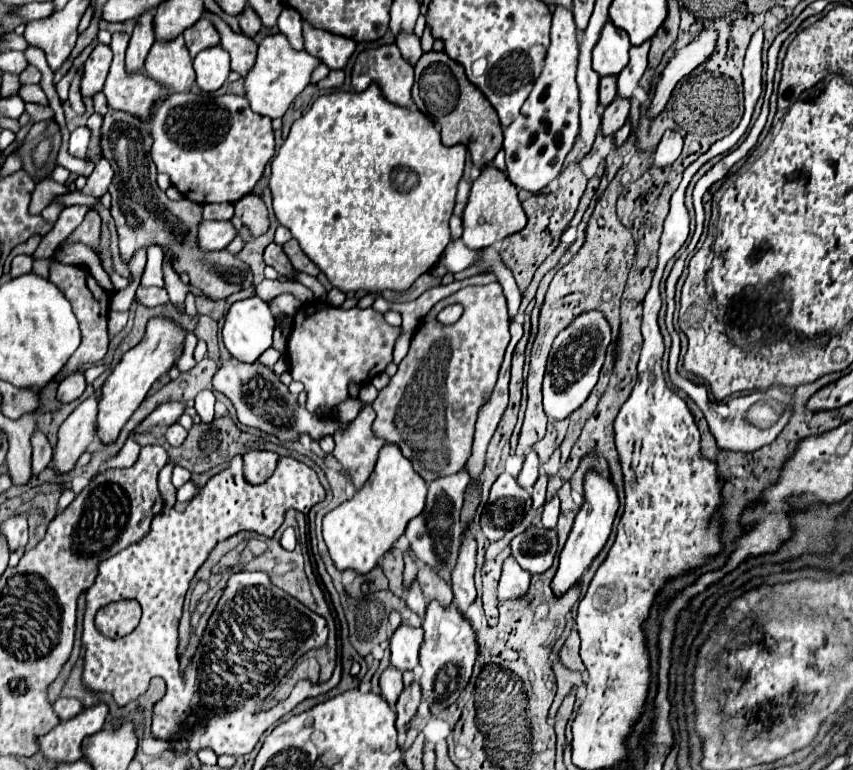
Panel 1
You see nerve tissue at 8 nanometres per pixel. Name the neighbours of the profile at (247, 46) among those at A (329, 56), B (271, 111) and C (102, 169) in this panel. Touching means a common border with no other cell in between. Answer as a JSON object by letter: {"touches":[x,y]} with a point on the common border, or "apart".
{"A":"apart","B":{"touches":[254,62]},"C":"apart"}

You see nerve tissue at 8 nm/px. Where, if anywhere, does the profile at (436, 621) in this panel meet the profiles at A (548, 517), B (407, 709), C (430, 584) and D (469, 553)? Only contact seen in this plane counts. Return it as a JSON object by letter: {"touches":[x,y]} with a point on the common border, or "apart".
{"A":"apart","B":{"touches":[419,687]},"C":{"touches":[439,603]},"D":{"touches":[458,609]}}

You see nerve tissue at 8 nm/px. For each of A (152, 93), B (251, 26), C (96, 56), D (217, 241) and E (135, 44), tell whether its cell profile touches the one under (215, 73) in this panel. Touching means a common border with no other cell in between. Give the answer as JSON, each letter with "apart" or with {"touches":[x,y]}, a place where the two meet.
{"A":"apart","B":"apart","C":"apart","D":"apart","E":"apart"}

